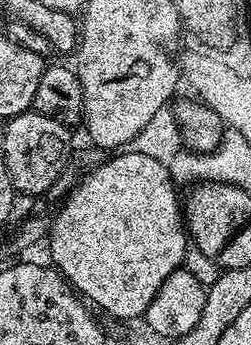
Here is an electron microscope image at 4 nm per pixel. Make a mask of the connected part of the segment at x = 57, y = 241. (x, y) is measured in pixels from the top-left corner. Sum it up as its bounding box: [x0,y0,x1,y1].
[47,149,187,320]

